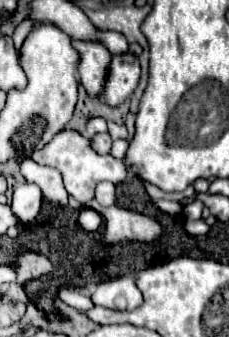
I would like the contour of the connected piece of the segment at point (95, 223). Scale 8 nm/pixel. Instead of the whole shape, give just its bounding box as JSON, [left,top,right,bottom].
[78,208,102,232]

